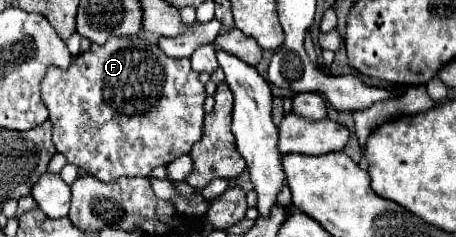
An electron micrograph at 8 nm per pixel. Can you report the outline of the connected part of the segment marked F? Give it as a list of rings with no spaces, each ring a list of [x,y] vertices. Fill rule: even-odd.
[[[112,36],[106,44],[92,44],[88,52],[72,60],[68,70],[50,66],[42,82],[42,100],[50,110],[56,152],[102,182],[112,182],[122,176],[148,178],[156,166],[170,164],[178,156],[188,154],[194,142],[202,138],[206,92],[198,74],[190,68],[190,60],[168,58],[156,44],[138,36]]]

